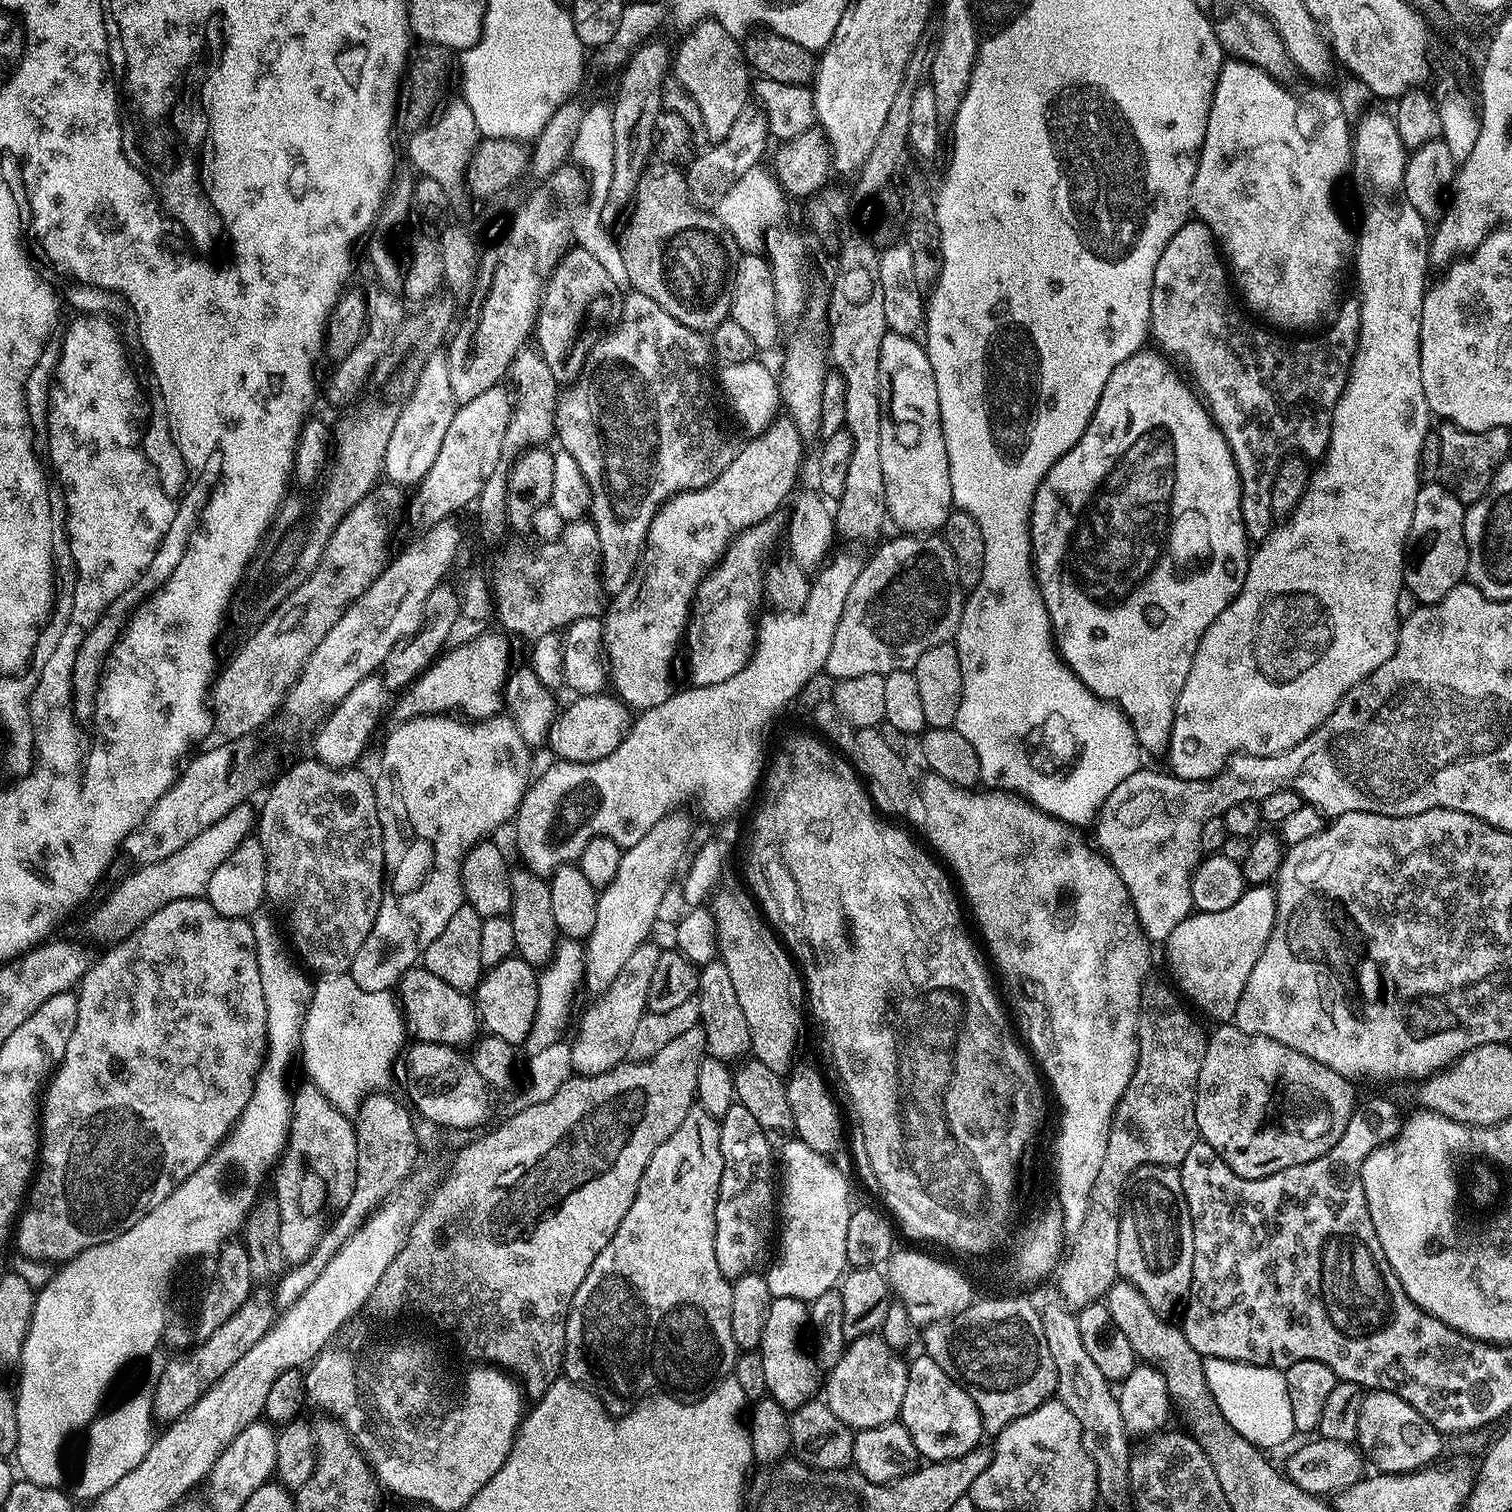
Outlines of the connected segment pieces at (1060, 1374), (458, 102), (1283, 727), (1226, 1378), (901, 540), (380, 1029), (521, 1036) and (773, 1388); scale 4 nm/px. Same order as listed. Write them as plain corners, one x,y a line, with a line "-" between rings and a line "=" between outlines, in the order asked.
1053,1298
1040,1308
1040,1321
1054,1361
1056,1374
1056,1399
1066,1406
1070,1414
1077,1418
1082,1428
1082,1444
1087,1456
1095,1466
1096,1488
1101,1499
1116,1500
1127,1497
1129,1486
1129,1458
1132,1444
1128,1442
1129,1433
1122,1422
1122,1414
1117,1395
1102,1370
1095,1365
1086,1346
1082,1343
1082,1334
1071,1309
1063,1301
=
456,96
449,104
448,102
449,100
439,109
438,115
431,123
407,137
408,156
412,159
411,167
417,173
434,178
434,182
442,185
442,190
446,190
448,195
449,205
456,208
466,201
465,171
482,137
474,114
464,98
=
1365,111
1354,124
1352,137
1352,161
1350,176
1356,179
1356,192
1360,195
1360,204
1364,207
1364,217
1358,228
1358,243
1354,248
1354,268
1356,264
1356,280
1360,283
1358,295
1362,306
1362,326
1360,327
1360,349
1356,351
1356,360
1352,364
1352,373
1348,376
1347,388
1344,390
1336,408
1333,410
1332,437
1328,443
1328,450
1322,457
1320,469
1311,473
1308,489
1295,514
1286,522
1280,522
1273,527
1268,536
1259,541
1260,548
1251,553
1248,558
1248,578
1242,582
1239,596
1235,596
1236,616
1223,616
1213,622
1216,628
1236,630
1228,632
1232,640
1228,640
1228,648
1212,646
1204,636
1198,642
1198,650
1192,659
1190,674
1182,686
1176,699
1176,716
1172,719
1172,735
1168,737
1167,767
1171,774
1178,779
1211,779
1213,775
1223,770
1225,764
1237,752
1249,752
1255,756
1273,756
1279,752
1290,750
1298,746
1298,726
1294,718
1302,722
1306,730
1318,730
1330,714
1342,702
1344,695
1356,684
1374,674
1378,666
1382,666
1394,654
1396,639
1400,637
1402,618
1396,613
1398,594
1404,587
1404,562
1406,559
1406,545
1410,534
1410,522
1414,522
1414,502
1418,498
1418,490
1422,483
1420,479
1419,454
1423,440
1430,431
1430,413
1426,394
1422,390
1422,366
1420,365
1420,331
1422,330
1422,302
1424,293
1429,287
1428,268
1430,269
1430,228
1422,214
1414,210
1404,193
1404,175
1408,165
1409,153
1398,136
1396,121
1391,115
1384,112
=
1208,1358
1204,1362
1204,1373
1225,1422
1249,1443
1268,1450
1268,1447
1284,1444
1294,1436
1294,1414
1290,1410
1290,1394
1281,1369
=
896,534
893,540
888,540
869,560
863,561
858,578
854,578
854,586
850,586
850,594
846,594
846,606
842,610
842,618
838,622
838,630
834,630
834,642
830,646
830,654
826,671
836,679
837,682
846,678
858,678
862,674
878,674
879,676
889,676
892,672
907,672
915,669
918,658
926,654
939,644
947,644
955,641
956,631
960,628
962,614
964,613
964,601
966,599
966,590
960,584
958,578
958,566
954,566
954,554
950,546
940,534
=
345,974
342,976
320,976
315,981
312,990
312,1001
308,1003
308,1012
304,1016
304,1028
300,1031
300,1047
299,1055
304,1055
304,1068
308,1071
307,1079
318,1086
320,1090
328,1098
333,1106
340,1112
345,1114
354,1114
360,1108
360,1103
364,1101
365,1096
379,1092
385,1087
384,1083
392,1076
392,1063
401,1055
402,1049
405,1047
404,1036
406,1037
406,1025
404,1023
404,1014
400,1011
400,1005
397,997
391,991
387,992
371,992
370,990
362,990
362,986
358,986
358,982
352,980
351,975
=
511,955
508,959
498,962
498,966
487,969
480,977
480,985
474,993
474,1003
478,1013
478,1020
484,1024
489,1033
513,1046
527,1041
532,1034
534,1014
538,1008
538,972
531,964
527,964
522,957
=
775,1297
770,1306
770,1314
766,1314
766,1326
762,1330
762,1342
759,1354
762,1358
762,1370
766,1374
767,1395
778,1401
786,1409
795,1410
821,1391
822,1380
816,1377
818,1365
811,1355
804,1353
800,1345
800,1331
805,1331
809,1305
798,1298

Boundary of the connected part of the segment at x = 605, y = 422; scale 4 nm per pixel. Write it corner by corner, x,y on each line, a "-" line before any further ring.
635,290
629,291
629,293
629,296
627,293
623,297
620,315
612,326
616,328
609,327
607,329
609,332
601,340
597,339
588,349
588,356
579,372
576,373
576,379
565,387
568,388
565,392
563,389
559,393
556,401
555,435
558,440
560,436
559,447
563,451
569,452
574,458
574,462
578,462
578,470
582,470
588,483
590,497
588,512
592,525
598,530
598,542
600,543
600,582
609,597
619,594
626,586
626,582
630,582
632,573
635,572
636,566
640,562
640,554
644,550
644,545
648,543
650,522
654,522
656,511
680,492
690,492
694,488
705,488
710,482
714,482
714,478
718,478
718,474
722,474
722,470
726,470
726,466
730,466
730,462
737,453
737,449
732,448
731,438
728,437
724,416
720,413
719,406
716,405
715,392
718,392
718,388
714,380
711,380
714,357
705,333
696,332
690,326
678,322
678,318
666,314
666,310
662,310
662,306
658,306
658,302
646,298
646,294

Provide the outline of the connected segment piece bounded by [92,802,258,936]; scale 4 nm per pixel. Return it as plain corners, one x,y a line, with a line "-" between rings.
241,802
236,806
240,812
232,810
230,814
226,814
226,818
202,830
198,838
190,838
190,842
186,842
182,850
170,854
170,858
157,864
143,865
129,880
122,881
109,896
108,901
92,916
92,924
96,927
97,934
114,936
132,925
135,927
170,900
203,897
208,891
208,883
214,870
218,870
218,866
222,866
222,862
226,862
226,858
230,858
230,854
234,854
234,850
238,850
238,846
249,839
251,832
248,831
251,828
253,831
257,823
257,813
254,808
252,812
248,802

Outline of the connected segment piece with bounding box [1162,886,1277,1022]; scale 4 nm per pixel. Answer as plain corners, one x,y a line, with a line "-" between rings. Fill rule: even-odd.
1264,886
1249,887
1242,894
1242,898
1238,898
1238,902
1234,902
1234,906
1230,906
1230,910
1197,911
1186,917
1176,926
1162,948
1168,955
1168,968
1172,971
1173,978
1176,979
1175,987
1189,1001
1192,999
1210,1019
1216,1020
1215,1022
1235,1021
1238,1002
1246,990
1250,974
1261,954
1264,953
1264,947
1268,945
1273,930
1276,929
1276,917
1277,908
1264,908

